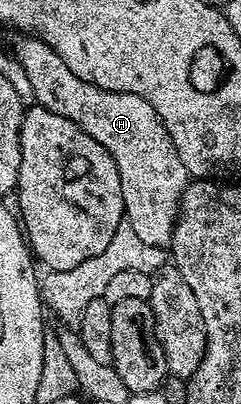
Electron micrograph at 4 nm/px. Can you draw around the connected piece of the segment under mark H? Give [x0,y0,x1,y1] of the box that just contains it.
[16,35,188,247]

